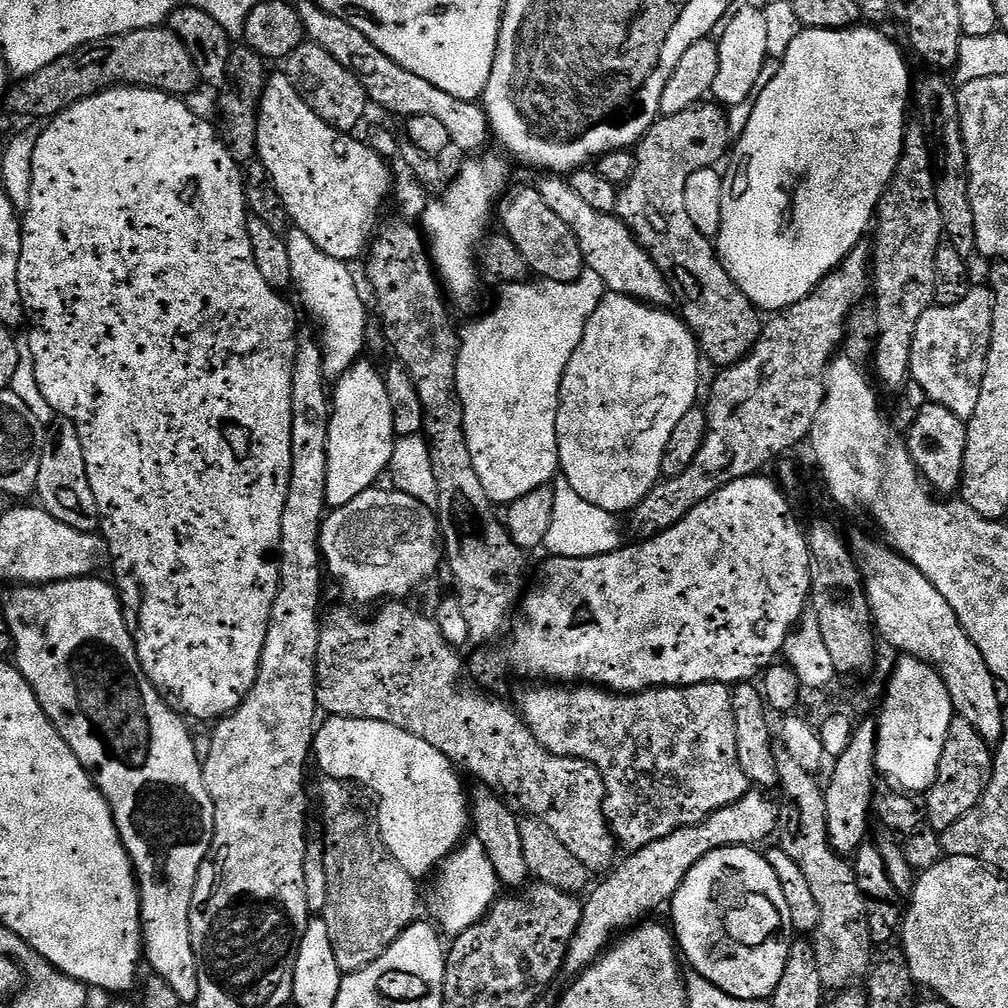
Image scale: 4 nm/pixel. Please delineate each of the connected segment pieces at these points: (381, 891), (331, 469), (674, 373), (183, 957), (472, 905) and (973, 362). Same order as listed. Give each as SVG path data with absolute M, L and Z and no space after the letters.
M324 778L320 784L320 808L324 811L324 858L327 875L327 901L322 918L330 930L334 958L338 958L341 973L357 972L370 966L417 919L417 881L386 850L380 837L380 825L368 817L368 812L356 801L357 789L351 783Z
M357 362L349 372L339 377L331 393L332 417L328 439L326 462L326 498L328 508L341 508L346 502L354 502L358 494L373 487L380 475L389 471L397 434L394 416L390 414L390 394L386 394L386 382L381 369L372 364Z
M608 292L604 301L598 306L598 310L590 314L590 322L586 322L586 334L582 334L582 342L578 342L578 350L574 350L566 366L566 374L562 378L558 422L556 423L558 454L560 455L559 471L563 479L568 480L570 486L578 490L582 498L586 498L586 502L594 506L602 506L602 510L607 512L631 513L648 497L650 490L661 483L660 467L662 466L662 454L666 454L666 442L670 442L670 434L674 434L674 426L678 426L678 421L698 404L696 395L700 392L700 364L702 365L700 345L696 343L695 336L683 319L675 311L672 311L673 313L668 311L672 310L645 304L617 292Z
M85 578L83 580L60 580L57 584L45 584L43 586L16 586L11 589L8 596L8 609L6 615L8 625L12 631L12 643L14 645L15 667L20 669L26 682L34 690L42 710L50 718L50 722L62 734L66 746L82 762L82 766L88 769L92 781L96 783L96 789L106 798L106 802L112 811L112 817L116 823L116 829L124 849L136 867L136 875L140 882L140 931L142 933L142 956L152 967L155 975L166 978L170 986L178 994L181 1005L195 1005L198 998L198 966L194 958L194 942L192 941L192 927L190 926L190 906L194 898L194 886L198 882L198 874L202 862L208 857L208 851L212 849L214 838L214 802L210 798L210 790L206 786L204 777L204 765L195 754L193 733L188 732L185 721L179 712L160 695L160 691L150 682L150 678L142 670L140 660L136 657L136 643L128 629L128 623L124 617L124 606L120 602L120 593L111 583L108 584L101 578Z
M468 838L449 856L439 869L426 894L426 906L435 925L449 937L455 938L472 925L476 925L495 904L500 883L494 866L482 846L475 838Z
M987 286L969 287L966 298L954 306L933 306L918 318L910 350L910 376L934 404L946 406L959 420L968 421L978 406L982 378L988 365L994 306Z

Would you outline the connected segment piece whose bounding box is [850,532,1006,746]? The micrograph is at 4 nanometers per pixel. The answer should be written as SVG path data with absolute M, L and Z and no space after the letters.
M860 532L850 536L852 555L864 582L864 597L868 599L872 623L879 639L897 648L897 653L912 656L931 666L948 687L953 713L959 719L970 722L970 726L974 726L974 730L978 730L990 746L999 745L1006 735L1004 708L1000 705L1001 689L996 675L990 666L986 666L986 658L982 658L982 650L978 650L966 630L962 630L958 614L954 614L954 610L950 610L950 602L934 590L930 578L926 578L926 574L919 572L909 560L892 551L887 543L879 543L875 544Z

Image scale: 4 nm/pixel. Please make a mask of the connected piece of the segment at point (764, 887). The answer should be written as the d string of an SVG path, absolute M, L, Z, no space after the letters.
M741 846L739 848L719 848L710 854L706 854L706 858L702 858L694 865L686 874L686 878L682 882L682 886L678 886L678 890L672 896L670 901L670 909L672 908L671 927L674 929L674 935L679 951L682 953L683 959L688 960L691 971L698 973L702 978L706 978L710 982L714 982L714 986L718 986L718 990L726 990L726 994L730 994L734 998L742 998L743 1000L768 1000L773 992L779 986L779 979L782 978L782 972L786 970L786 962L788 951L794 941L794 933L792 931L792 923L790 922L790 910L786 907L786 898L782 895L782 886L778 886L778 878L774 878L774 870L770 870L765 857L752 846Z

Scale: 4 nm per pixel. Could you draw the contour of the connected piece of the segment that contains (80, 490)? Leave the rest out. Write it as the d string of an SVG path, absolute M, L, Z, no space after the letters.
M64 422L61 425L56 441L53 444L51 441L42 458L35 495L40 496L39 503L54 518L58 518L58 522L66 522L66 526L74 530L96 532L100 527L100 507L94 498L94 490L90 490L90 478L86 474L82 442L73 424Z

